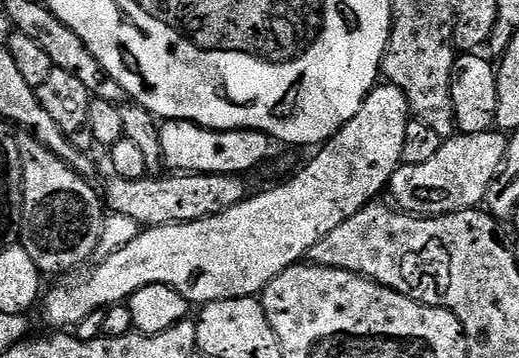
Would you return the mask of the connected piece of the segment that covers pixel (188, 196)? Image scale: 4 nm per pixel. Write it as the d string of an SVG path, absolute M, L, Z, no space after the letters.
M190 173L187 175L143 175L131 181L128 175L116 175L108 185L106 205L112 213L126 215L141 227L181 225L206 219L234 207L244 200L243 176L234 173Z

